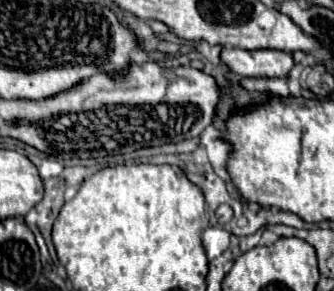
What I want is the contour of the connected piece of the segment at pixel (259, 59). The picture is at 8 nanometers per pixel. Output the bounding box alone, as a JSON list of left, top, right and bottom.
[220,47,294,79]

